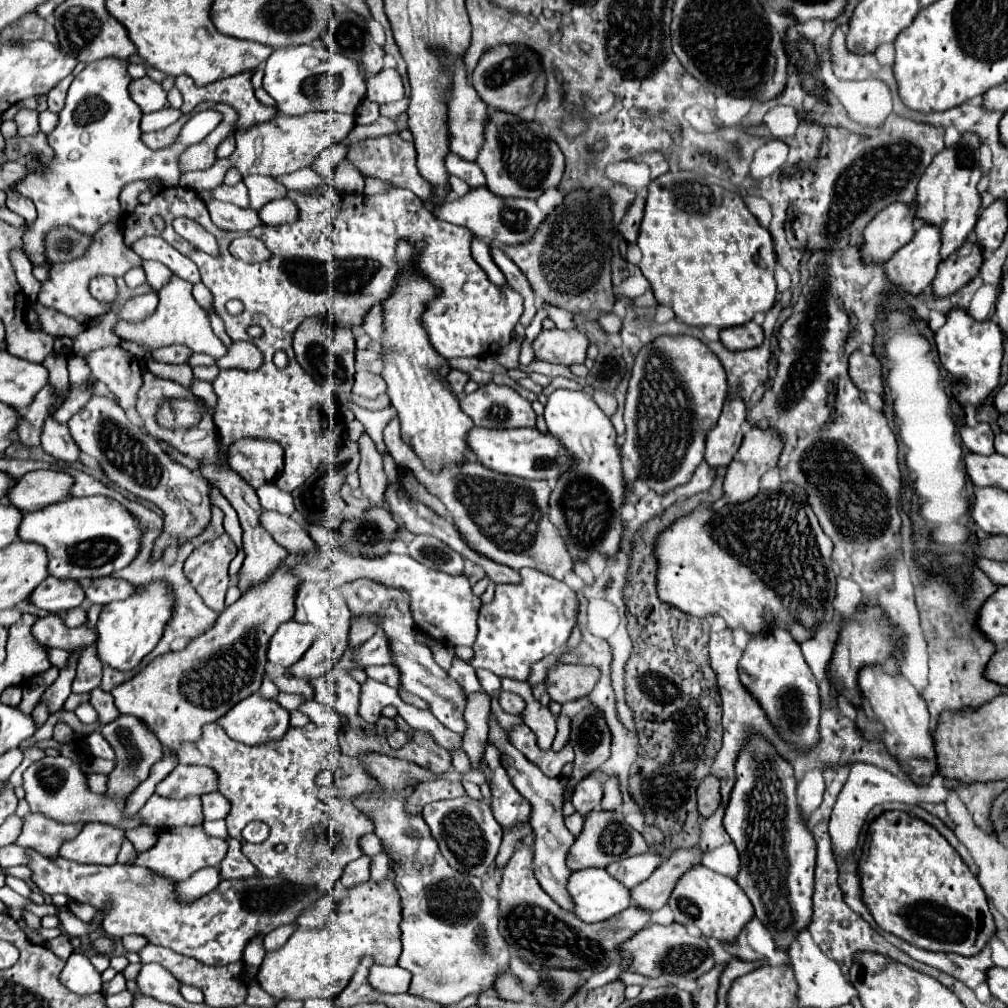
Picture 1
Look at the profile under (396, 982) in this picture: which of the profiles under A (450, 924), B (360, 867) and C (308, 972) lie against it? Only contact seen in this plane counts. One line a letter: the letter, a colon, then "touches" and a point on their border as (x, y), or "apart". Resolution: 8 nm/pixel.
A: touches (409, 975)
B: apart
C: touches (385, 965)

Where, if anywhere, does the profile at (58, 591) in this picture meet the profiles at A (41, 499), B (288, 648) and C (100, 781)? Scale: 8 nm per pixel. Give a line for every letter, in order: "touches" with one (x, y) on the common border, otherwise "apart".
A: apart
B: apart
C: apart

